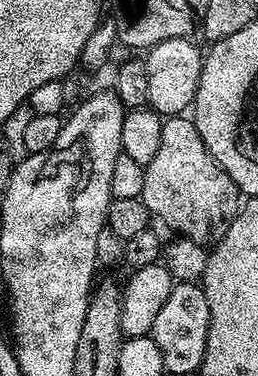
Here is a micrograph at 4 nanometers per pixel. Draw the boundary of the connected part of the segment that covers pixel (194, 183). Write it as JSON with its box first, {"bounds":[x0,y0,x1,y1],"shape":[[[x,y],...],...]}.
{"bounds":[141,114,241,246],"shape":[[[183,114],[168,116],[163,121],[161,146],[157,149],[153,162],[145,165],[145,190],[141,199],[156,221],[168,224],[180,237],[204,246],[214,246],[221,238],[225,238],[225,230],[229,230],[241,207],[239,187],[205,146],[194,119]]]}

